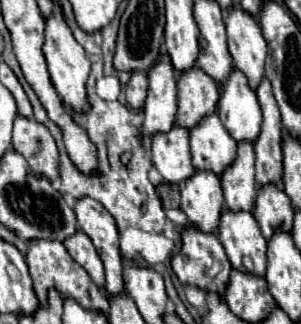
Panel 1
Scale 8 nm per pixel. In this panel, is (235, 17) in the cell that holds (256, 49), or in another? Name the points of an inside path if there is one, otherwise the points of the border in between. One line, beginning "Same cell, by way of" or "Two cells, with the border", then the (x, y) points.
Same cell, by way of (254, 44)

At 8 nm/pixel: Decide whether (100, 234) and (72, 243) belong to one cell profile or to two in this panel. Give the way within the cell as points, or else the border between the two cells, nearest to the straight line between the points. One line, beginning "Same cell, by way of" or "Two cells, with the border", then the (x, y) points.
Two cells, with the border (79, 228), (93, 241), (94, 247), (98, 250), (100, 259), (104, 264), (105, 285), (103, 289)

